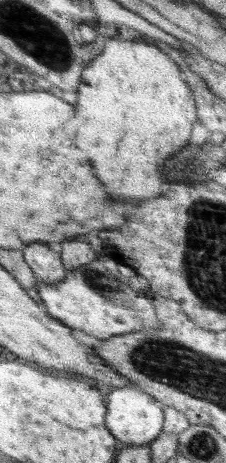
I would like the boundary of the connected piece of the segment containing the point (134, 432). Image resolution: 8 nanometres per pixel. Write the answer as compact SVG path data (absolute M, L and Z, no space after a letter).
M132 382L122 388L114 388L108 394L108 415L106 416L108 430L112 431L116 439L120 440L120 447L150 444L163 431L166 422L163 407L163 404L154 396L144 392L142 388Z

